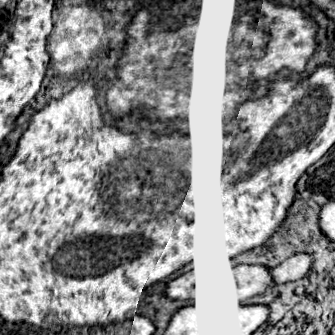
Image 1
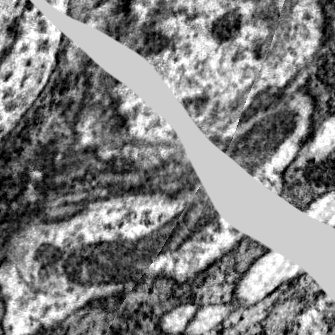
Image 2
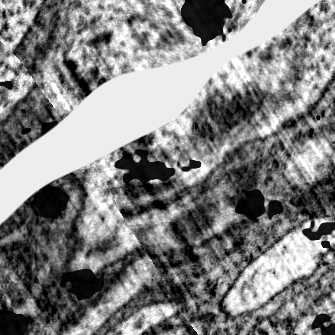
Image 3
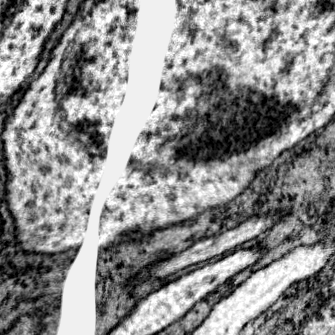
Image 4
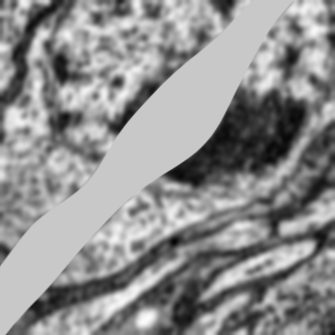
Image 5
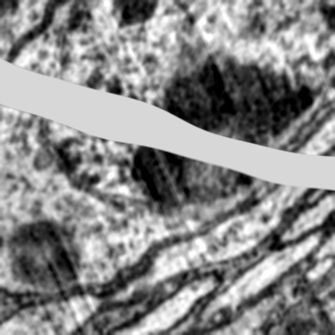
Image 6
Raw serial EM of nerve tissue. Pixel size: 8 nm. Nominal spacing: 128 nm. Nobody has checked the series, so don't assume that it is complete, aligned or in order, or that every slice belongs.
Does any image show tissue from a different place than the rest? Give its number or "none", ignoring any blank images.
none

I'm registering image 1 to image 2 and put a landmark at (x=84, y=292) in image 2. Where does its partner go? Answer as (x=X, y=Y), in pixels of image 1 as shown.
(x=75, y=285)

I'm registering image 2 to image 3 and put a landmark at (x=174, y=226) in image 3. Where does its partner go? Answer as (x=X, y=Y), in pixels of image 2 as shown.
(x=151, y=251)

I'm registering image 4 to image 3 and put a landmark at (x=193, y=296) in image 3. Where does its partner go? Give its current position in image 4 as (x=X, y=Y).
(x=195, y=294)

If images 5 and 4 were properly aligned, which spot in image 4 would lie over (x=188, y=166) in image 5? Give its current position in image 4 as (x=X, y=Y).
(x=182, y=150)

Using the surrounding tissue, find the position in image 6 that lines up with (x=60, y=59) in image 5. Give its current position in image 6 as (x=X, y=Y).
(x=79, y=53)

